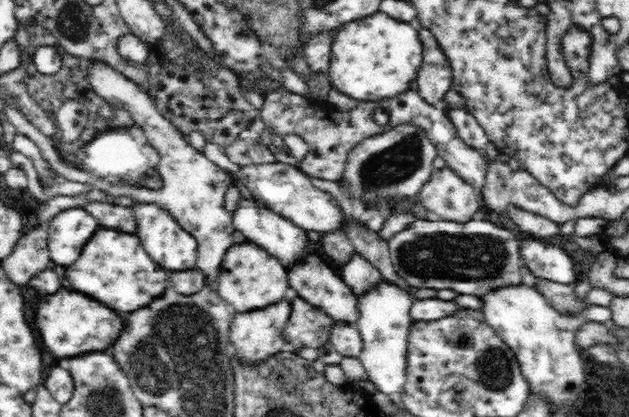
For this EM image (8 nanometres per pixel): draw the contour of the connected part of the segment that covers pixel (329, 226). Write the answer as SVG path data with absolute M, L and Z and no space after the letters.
M276 162L241 167L236 178L249 188L263 206L291 220L305 231L323 235L340 231L344 226L339 201L332 194L316 188L306 174L293 165Z

